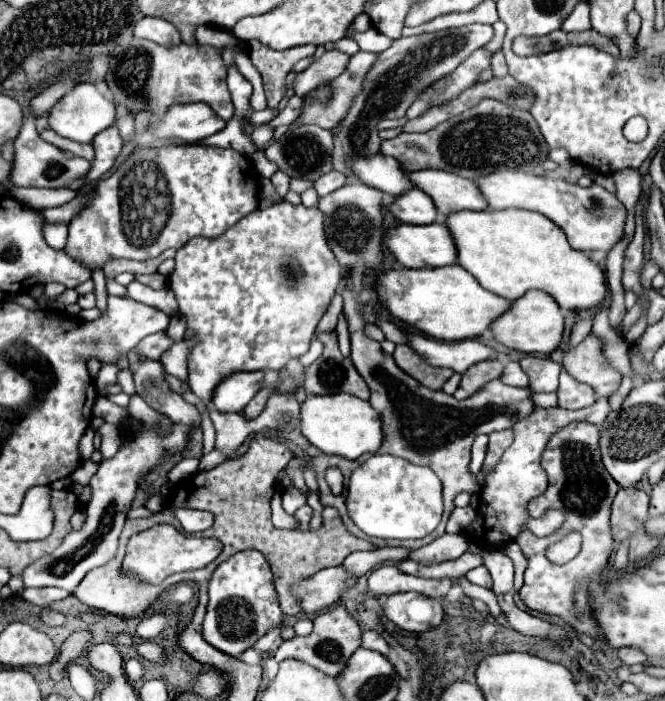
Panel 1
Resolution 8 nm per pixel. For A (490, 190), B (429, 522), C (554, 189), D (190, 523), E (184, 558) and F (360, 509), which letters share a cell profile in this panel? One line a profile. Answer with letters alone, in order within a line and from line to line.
A C
B F
D
E

